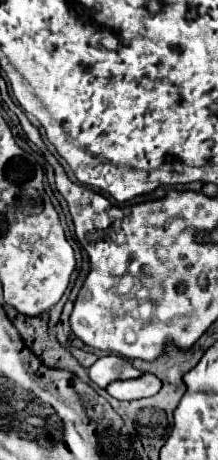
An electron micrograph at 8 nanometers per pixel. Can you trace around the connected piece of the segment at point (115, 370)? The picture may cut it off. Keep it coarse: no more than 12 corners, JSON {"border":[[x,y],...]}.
{"border":[[99,358],[87,372],[99,388],[141,374],[127,358]]}

